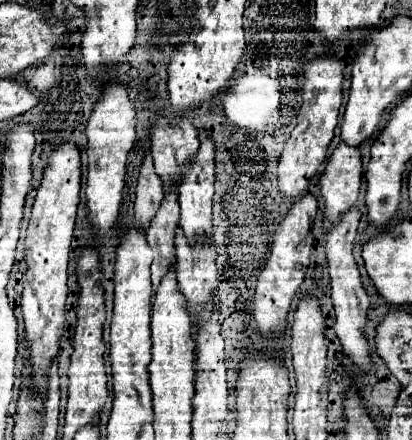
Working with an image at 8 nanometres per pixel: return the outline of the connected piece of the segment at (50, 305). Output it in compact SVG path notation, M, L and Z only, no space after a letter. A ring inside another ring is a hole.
M63 142L49 156L41 186L37 190L33 212L25 238L25 276L23 276L23 296L21 310L25 318L25 332L31 352L31 368L35 380L35 392L45 392L47 368L59 350L59 342L65 330L65 298L67 298L67 264L69 248L73 238L75 214L79 204L81 188L81 158L79 148L71 142Z

